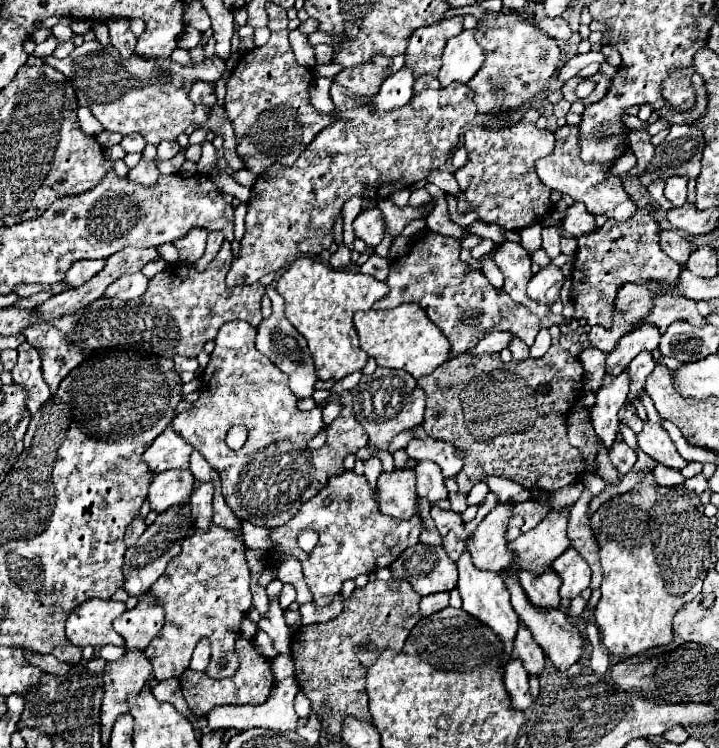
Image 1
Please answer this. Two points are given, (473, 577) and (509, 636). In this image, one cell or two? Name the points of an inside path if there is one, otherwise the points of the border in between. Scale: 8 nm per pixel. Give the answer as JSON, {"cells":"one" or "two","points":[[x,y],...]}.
{"cells":"one","points":[[492,607]]}

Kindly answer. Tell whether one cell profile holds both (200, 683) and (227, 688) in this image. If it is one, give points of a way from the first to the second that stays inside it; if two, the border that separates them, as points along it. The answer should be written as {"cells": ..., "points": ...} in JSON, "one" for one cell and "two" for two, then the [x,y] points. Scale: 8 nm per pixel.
{"cells":"one","points":[[224,693]]}

